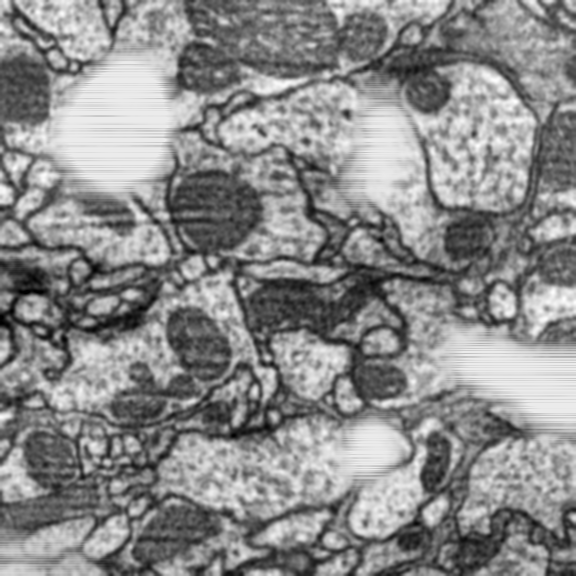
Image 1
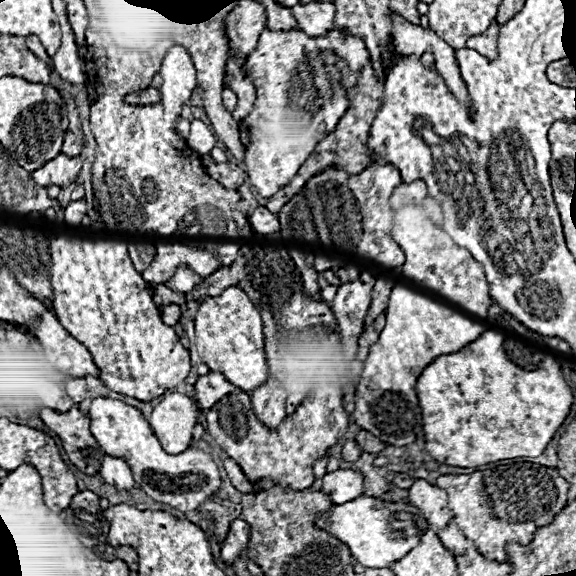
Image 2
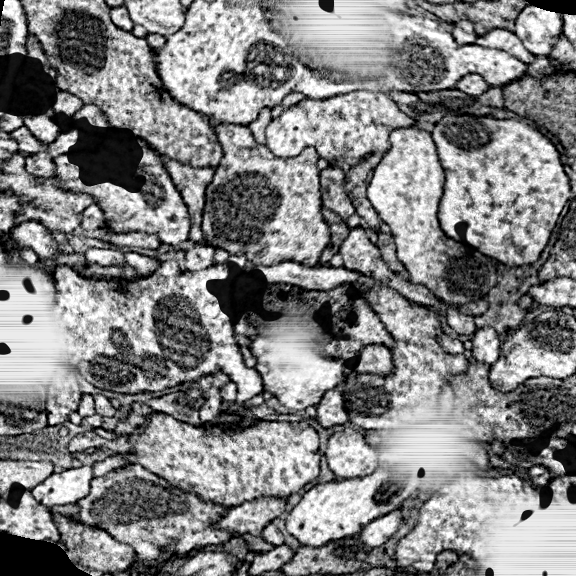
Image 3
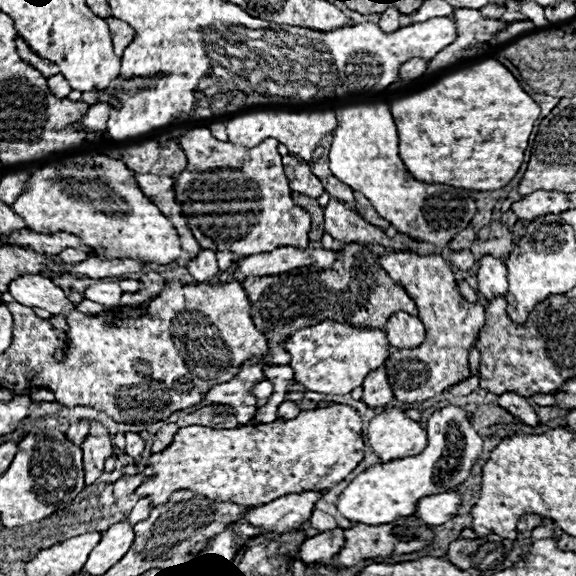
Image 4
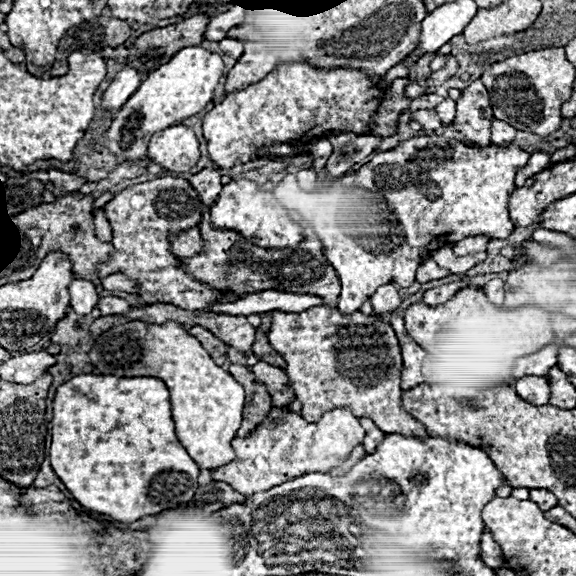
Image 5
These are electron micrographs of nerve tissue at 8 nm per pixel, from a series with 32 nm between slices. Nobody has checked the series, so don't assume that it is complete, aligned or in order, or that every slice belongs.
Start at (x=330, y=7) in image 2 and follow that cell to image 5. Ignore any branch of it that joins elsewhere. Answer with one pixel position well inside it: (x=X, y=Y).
(x=535, y=390)

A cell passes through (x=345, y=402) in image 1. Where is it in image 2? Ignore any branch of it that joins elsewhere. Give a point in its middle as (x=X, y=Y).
(x=210, y=389)

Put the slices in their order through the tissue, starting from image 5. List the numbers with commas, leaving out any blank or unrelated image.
5, 3, 1, 4, 2

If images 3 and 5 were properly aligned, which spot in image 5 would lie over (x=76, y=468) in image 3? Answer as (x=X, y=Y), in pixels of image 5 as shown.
(x=441, y=45)

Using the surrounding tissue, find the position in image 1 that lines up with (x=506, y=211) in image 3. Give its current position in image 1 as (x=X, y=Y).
(x=485, y=162)

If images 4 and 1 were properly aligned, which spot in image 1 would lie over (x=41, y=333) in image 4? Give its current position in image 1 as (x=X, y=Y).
(x=36, y=351)

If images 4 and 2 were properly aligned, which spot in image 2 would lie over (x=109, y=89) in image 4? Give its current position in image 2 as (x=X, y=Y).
(x=437, y=44)

